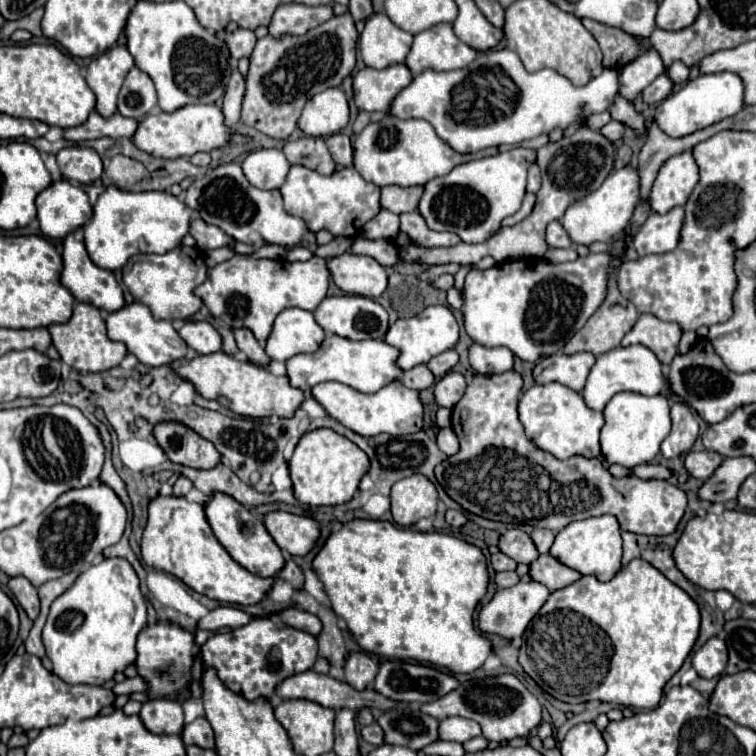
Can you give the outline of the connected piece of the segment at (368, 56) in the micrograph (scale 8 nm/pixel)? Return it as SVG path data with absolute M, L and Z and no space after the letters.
M373 14L359 36L359 50L365 66L383 70L401 64L411 48L413 34L395 26L385 14Z

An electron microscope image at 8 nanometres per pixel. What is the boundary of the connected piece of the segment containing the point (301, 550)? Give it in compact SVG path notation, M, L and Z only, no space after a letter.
M269 512L265 516L265 528L277 546L291 556L307 556L321 536L319 524L313 518L289 512Z

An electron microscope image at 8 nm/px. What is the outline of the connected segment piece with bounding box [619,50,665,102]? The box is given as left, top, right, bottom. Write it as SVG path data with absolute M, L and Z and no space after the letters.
M649 50L619 70L619 94L633 102L663 72L665 68L659 54Z

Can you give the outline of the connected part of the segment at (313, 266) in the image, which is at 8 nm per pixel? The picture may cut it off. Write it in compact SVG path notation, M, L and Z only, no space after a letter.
M235 254L231 260L209 268L207 280L195 290L195 294L215 318L225 320L229 328L249 328L255 338L265 344L279 312L293 306L313 312L321 304L321 300L327 296L329 278L331 274L327 260L317 256L307 262L285 262Z

